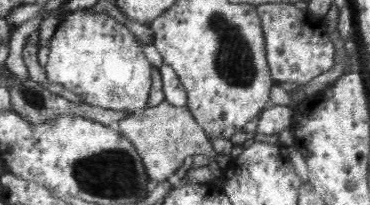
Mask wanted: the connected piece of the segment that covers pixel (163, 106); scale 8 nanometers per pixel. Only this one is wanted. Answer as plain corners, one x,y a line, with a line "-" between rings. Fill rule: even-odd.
164,100
154,107
146,108
140,116
126,116
114,125
138,150
153,185
175,178
176,170
188,155
208,155
214,159
217,153
211,145
206,131
198,125
193,113
186,107
178,107

